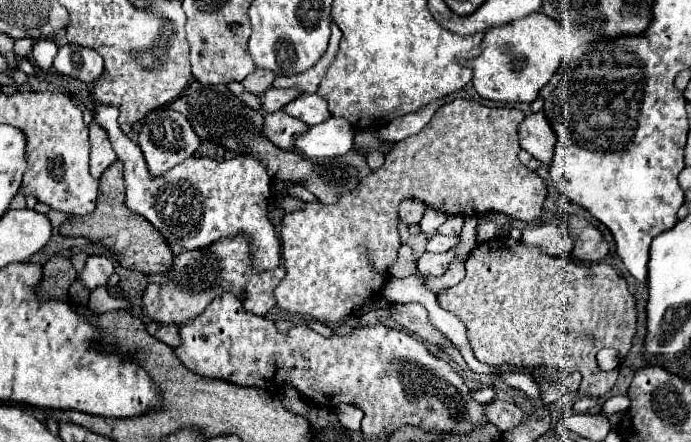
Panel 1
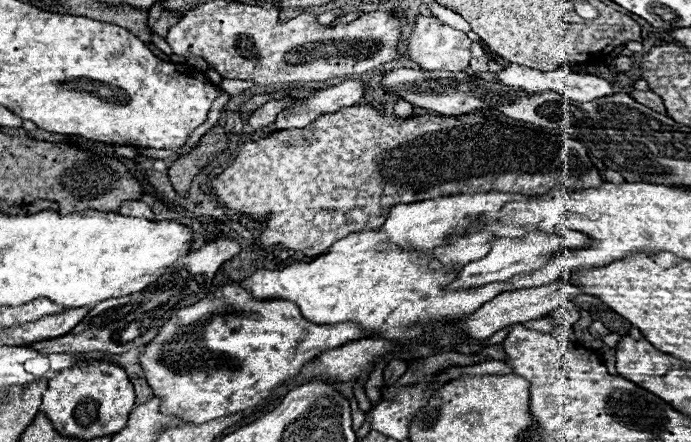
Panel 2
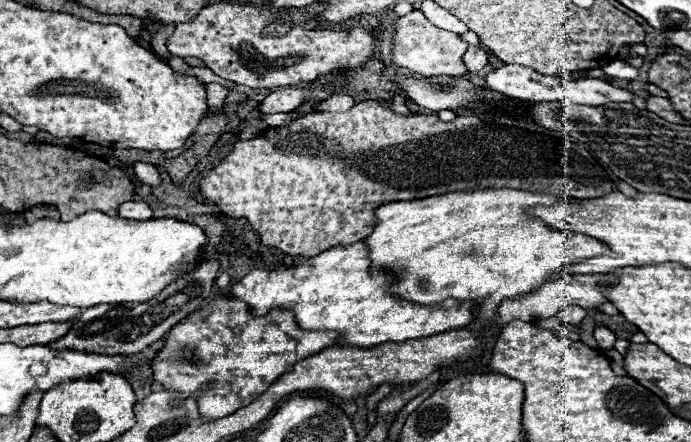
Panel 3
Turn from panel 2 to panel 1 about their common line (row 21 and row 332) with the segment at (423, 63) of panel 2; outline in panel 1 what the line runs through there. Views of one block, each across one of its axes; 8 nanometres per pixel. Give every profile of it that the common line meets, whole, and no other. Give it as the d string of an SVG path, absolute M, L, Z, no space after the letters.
M392 304L390 308L392 318L402 324L406 330L418 334L422 340L430 342L430 344L442 344L442 346L450 346L450 340L446 336L442 336L430 322L428 322L428 314L420 304Z

